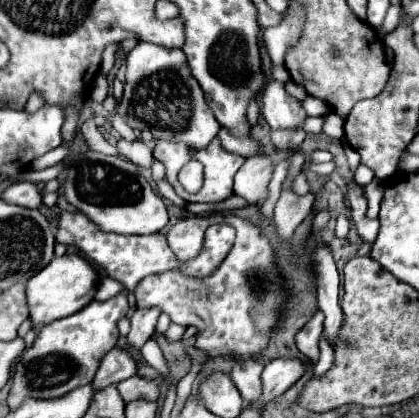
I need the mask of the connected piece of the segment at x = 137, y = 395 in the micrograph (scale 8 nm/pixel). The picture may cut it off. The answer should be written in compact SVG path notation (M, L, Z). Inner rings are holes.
M135 375L117 385L118 391L123 397L123 401L135 401L135 399L147 399L147 401L157 401L159 397L159 387L155 381L147 381L146 378Z

